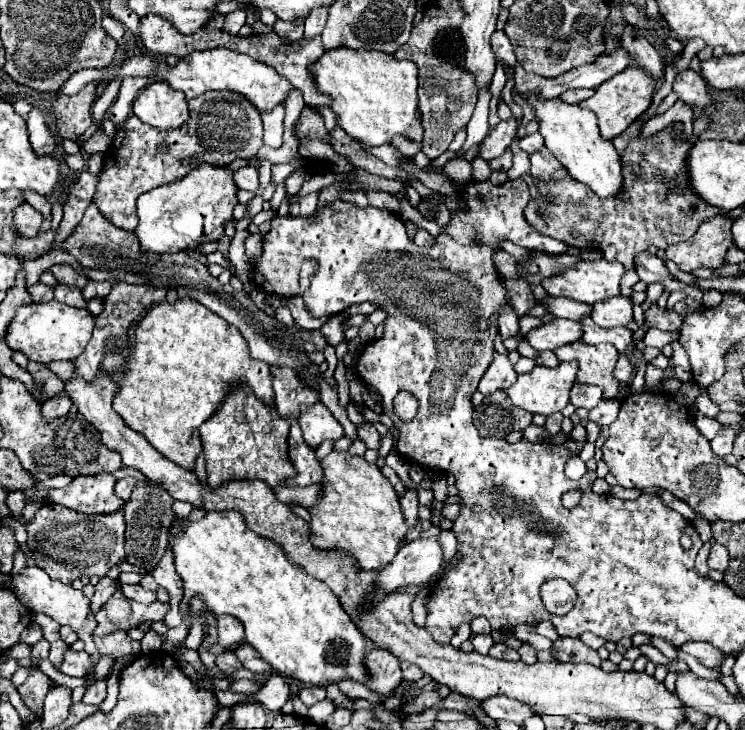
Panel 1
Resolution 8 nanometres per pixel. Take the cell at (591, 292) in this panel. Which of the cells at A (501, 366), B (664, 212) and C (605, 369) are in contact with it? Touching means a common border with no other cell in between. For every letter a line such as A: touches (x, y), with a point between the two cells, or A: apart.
A: apart
B: touches (618, 261)
C: apart

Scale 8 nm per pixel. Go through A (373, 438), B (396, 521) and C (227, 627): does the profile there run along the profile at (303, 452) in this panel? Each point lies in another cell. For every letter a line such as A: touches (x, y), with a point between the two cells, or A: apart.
A: apart
B: touches (323, 471)
C: apart

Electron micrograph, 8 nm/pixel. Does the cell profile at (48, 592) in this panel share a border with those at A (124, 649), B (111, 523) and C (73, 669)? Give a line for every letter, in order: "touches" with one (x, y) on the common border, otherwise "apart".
A: touches (96, 647)
B: touches (51, 577)
C: touches (91, 661)

